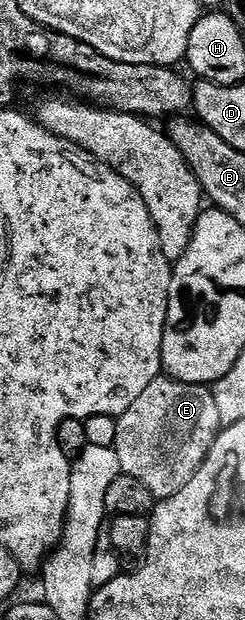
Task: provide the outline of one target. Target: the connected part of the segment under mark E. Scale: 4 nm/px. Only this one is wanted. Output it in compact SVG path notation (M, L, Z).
M168 375L157 376L116 422L113 449L119 455L121 471L139 479L157 501L191 483L191 475L199 471L223 428L210 386L188 385Z

